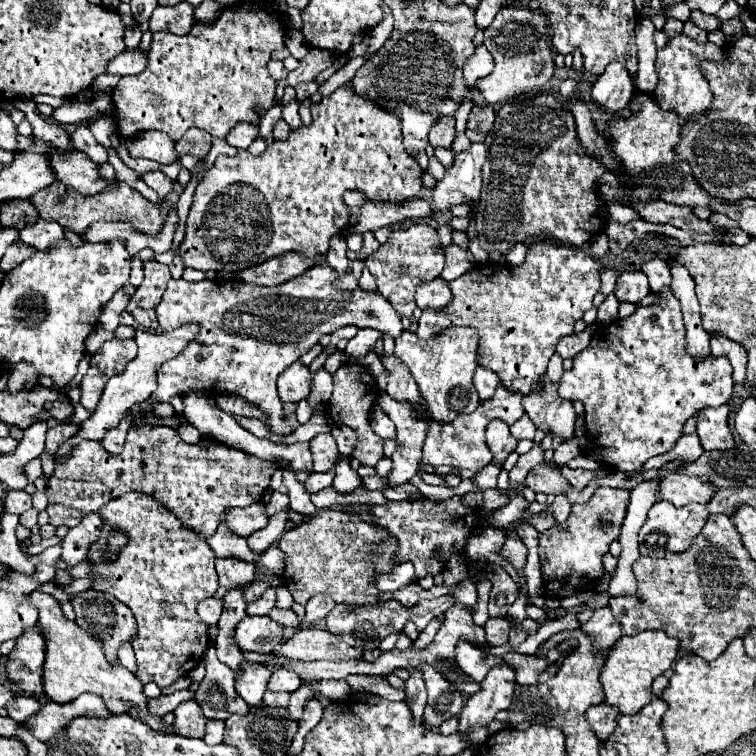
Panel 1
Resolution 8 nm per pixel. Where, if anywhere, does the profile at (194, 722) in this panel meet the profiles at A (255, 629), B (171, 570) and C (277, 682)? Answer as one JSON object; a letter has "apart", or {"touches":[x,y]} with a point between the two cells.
{"A":"apart","B":"apart","C":"apart"}

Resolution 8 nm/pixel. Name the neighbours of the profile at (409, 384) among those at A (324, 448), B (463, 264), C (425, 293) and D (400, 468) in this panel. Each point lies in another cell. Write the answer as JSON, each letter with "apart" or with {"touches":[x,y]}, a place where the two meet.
{"A":"apart","B":"apart","C":"apart","D":{"touches":[403,400]}}

